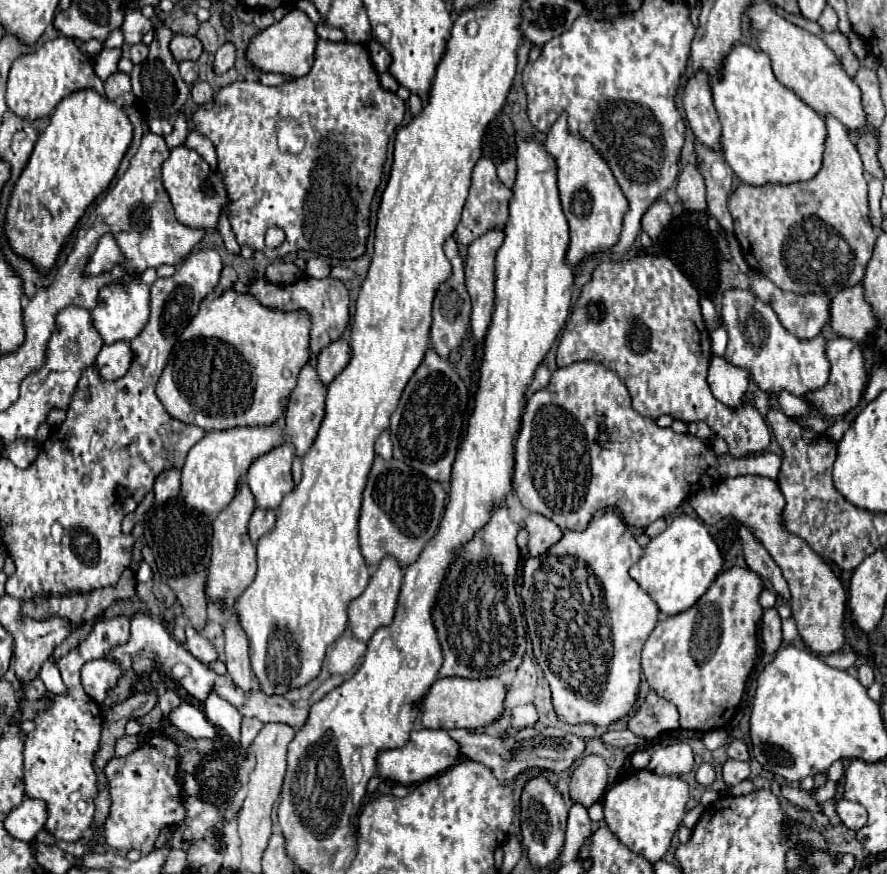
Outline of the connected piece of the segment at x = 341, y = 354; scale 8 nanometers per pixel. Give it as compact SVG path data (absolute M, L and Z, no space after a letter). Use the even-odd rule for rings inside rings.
M342 339L330 343L328 347L324 347L320 351L318 361L316 361L316 371L324 385L332 383L332 379L348 365L350 355L352 355L352 349L350 349L348 341L342 341Z

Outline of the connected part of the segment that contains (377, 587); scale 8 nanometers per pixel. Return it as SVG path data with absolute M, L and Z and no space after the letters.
M386 555L380 561L380 565L374 571L366 591L360 597L356 597L348 607L348 625L350 625L356 639L368 641L376 633L376 629L392 623L392 615L396 611L396 599L398 599L400 587L402 587L402 575L404 575L402 567L398 565L398 561L392 555Z

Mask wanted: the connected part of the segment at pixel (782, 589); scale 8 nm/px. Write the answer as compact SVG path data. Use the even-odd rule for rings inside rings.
M746 527L738 529L738 537L742 541L744 547L744 559L746 565L756 571L764 581L768 581L774 589L774 593L782 599L782 601L790 601L790 591L788 591L788 583L782 577L780 567L774 563L774 559L770 557L770 553L752 537L752 533Z

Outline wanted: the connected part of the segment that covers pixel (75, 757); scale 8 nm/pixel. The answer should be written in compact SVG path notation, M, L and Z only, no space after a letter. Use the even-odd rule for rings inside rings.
M98 618L90 635L86 637L88 649L76 649L64 655L58 661L58 669L62 673L62 681L68 689L66 695L54 695L50 691L44 697L50 701L50 707L38 711L34 719L34 731L26 735L24 741L24 785L26 797L42 799L48 807L48 819L44 829L56 839L76 843L84 837L84 831L90 829L94 819L94 795L96 795L96 771L92 767L92 759L96 757L100 745L100 729L102 729L102 711L88 711L94 703L80 683L80 671L84 663L92 659L104 659L112 647L124 645L130 639L130 621L128 618ZM80 789L86 795L86 811L80 813L76 805L68 801L72 791Z

